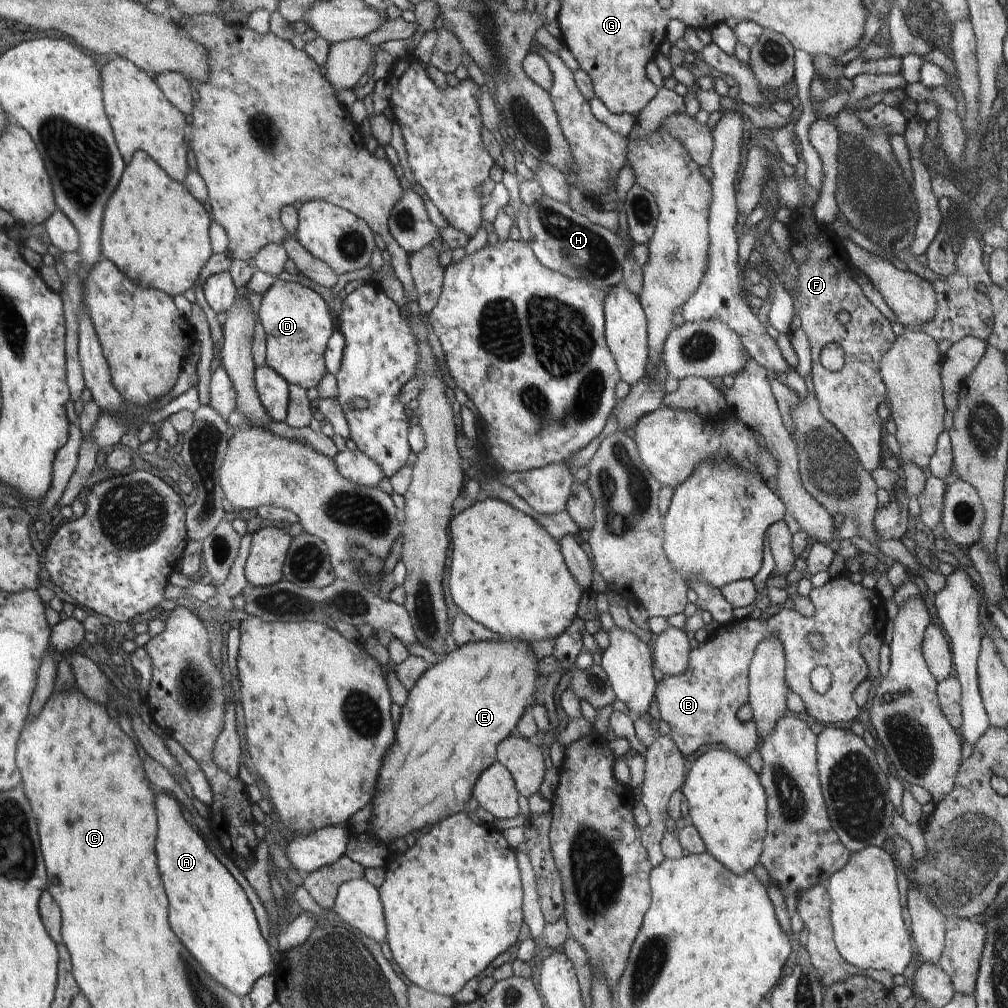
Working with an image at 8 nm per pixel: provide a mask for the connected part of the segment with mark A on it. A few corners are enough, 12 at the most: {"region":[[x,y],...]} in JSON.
{"region":[[157,791],[170,928],[240,998],[272,975],[251,894]]}

